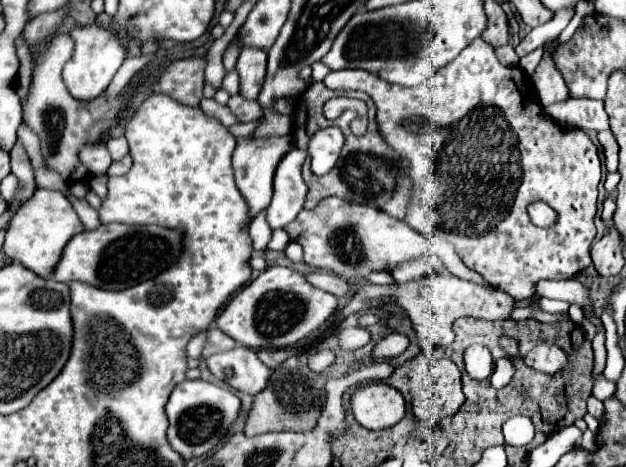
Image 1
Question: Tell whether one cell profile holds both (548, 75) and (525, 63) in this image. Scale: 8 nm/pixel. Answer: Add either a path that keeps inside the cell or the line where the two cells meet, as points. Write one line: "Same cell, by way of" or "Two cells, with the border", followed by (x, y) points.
Two cells, with the border (532, 76), (534, 75), (534, 72), (536, 71), (536, 68), (538, 67), (538, 64), (541, 62), (542, 56), (544, 55), (544, 46)

